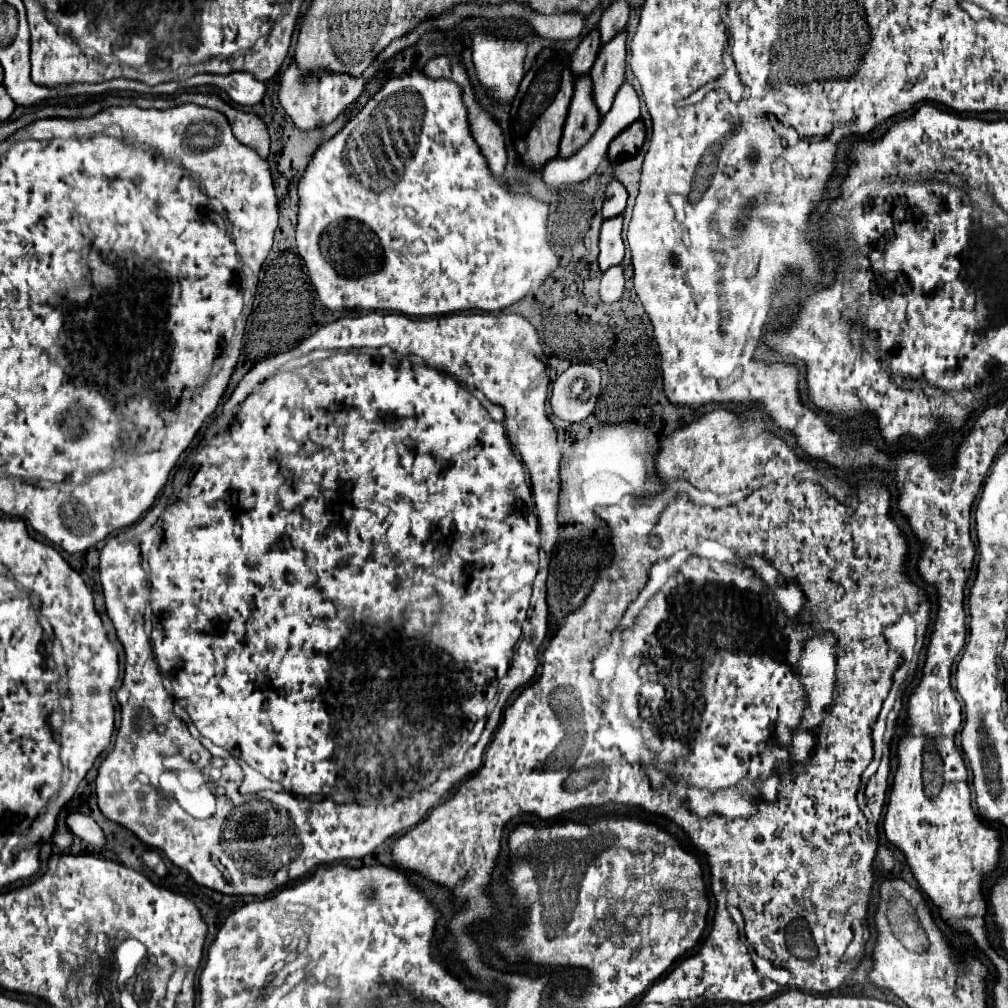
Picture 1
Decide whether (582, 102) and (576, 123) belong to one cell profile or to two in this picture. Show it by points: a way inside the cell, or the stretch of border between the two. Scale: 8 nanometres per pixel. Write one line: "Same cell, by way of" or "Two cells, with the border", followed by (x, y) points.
Same cell, by way of (578, 113)

